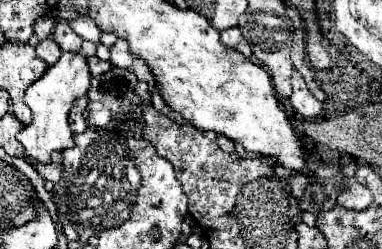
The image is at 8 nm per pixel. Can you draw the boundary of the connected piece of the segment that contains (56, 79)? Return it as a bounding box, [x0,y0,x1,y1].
[16,53,92,165]

